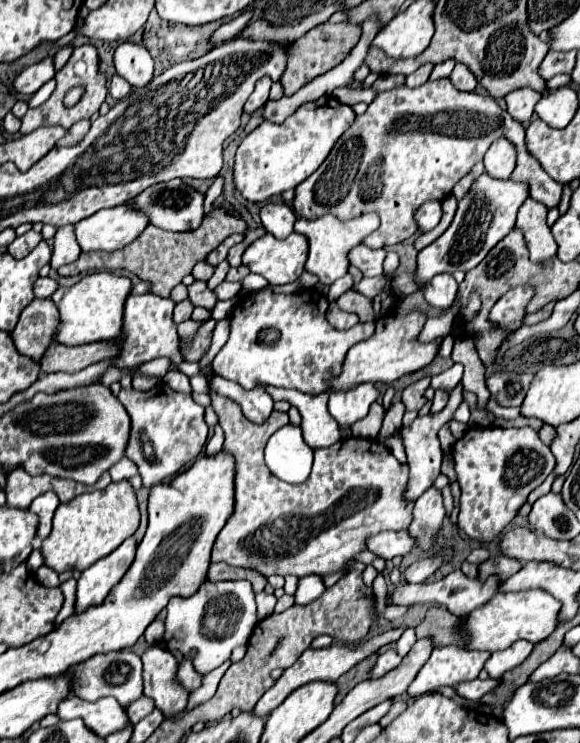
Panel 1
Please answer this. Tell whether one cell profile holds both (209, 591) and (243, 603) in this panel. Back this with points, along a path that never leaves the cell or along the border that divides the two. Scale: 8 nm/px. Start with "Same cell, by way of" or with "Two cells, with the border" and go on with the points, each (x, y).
Same cell, by way of (226, 600)

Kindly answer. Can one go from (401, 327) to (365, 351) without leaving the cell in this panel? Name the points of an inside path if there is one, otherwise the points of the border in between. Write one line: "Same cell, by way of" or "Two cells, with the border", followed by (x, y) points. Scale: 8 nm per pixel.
Same cell, by way of (388, 350)

